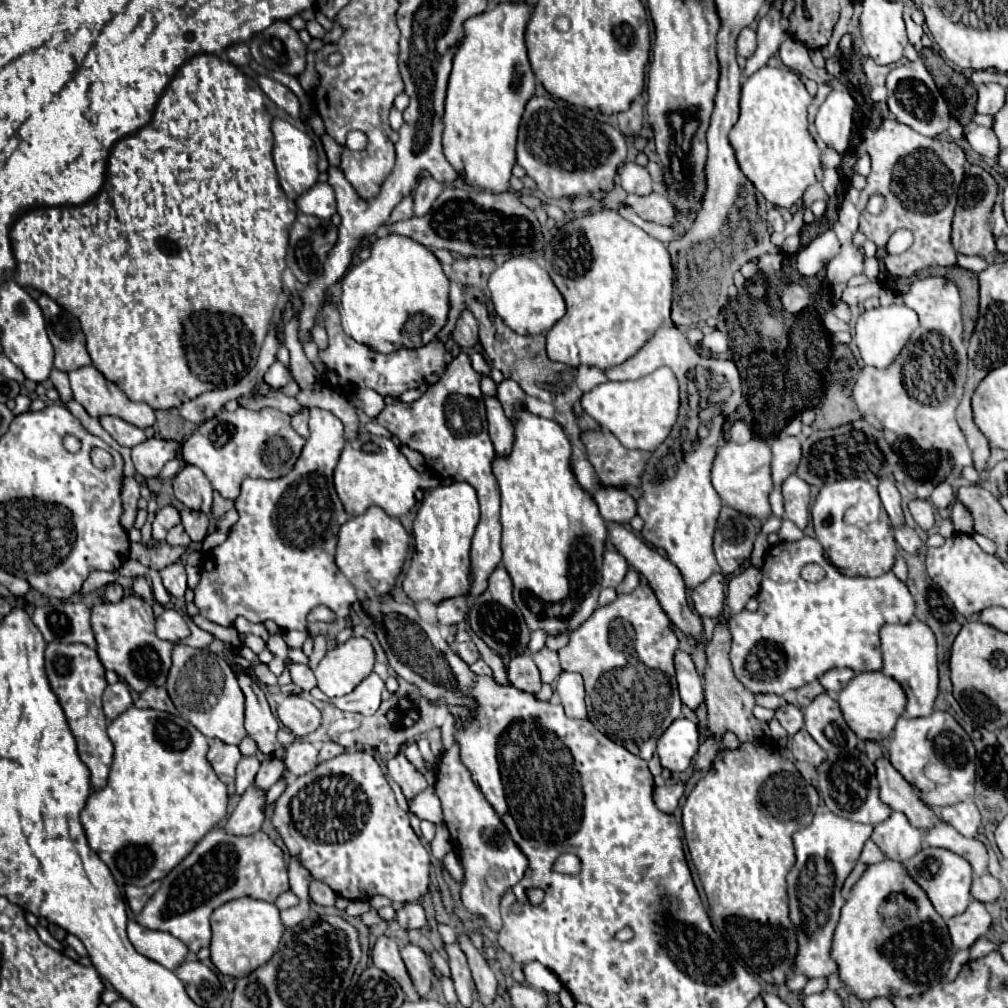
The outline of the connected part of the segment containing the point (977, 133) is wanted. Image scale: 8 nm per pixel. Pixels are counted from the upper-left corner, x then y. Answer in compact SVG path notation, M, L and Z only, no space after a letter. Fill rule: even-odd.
M972 124L966 130L966 140L970 142L974 152L978 152L982 156L988 156L988 158L996 158L998 156L998 138L996 138L992 128Z

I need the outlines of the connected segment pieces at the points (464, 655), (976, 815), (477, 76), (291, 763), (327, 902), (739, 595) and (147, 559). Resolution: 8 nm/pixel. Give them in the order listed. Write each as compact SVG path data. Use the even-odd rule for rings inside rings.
M460 642L458 644L458 656L466 662L466 664L474 664L478 658L480 658L480 654L478 654L478 650L476 650L476 646L474 646L474 642Z
M972 800L940 808L940 818L954 826L966 838L974 838L980 826L980 812Z
M514 2L514 4L498 4L494 10L488 10L480 16L466 20L464 22L466 38L454 56L452 74L448 82L444 134L442 134L444 156L468 186L476 186L492 194L510 190L512 168L516 166L516 134L524 106L532 98L536 86L536 78L528 62L528 52L526 52L528 48L524 40L528 18L530 18L530 6L526 2Z
M296 740L286 748L284 764L288 766L288 770L294 776L302 776L316 766L316 758L318 758L318 750L314 744L304 742L304 740Z
M312 880L310 882L310 900L316 902L318 906L334 906L336 904L336 894L324 882Z
M748 566L746 570L742 570L738 576L732 578L732 582L728 584L728 598L726 604L730 606L732 614L744 610L746 602L756 596L758 588L760 588L760 570L754 566ZM732 584L732 590L730 590Z
M160 542L156 546L146 546L146 544L130 546L130 558L138 560L144 566L154 568L154 570L162 570L162 568L178 562L184 552L186 552L186 548L174 548L174 546L168 546L166 542Z

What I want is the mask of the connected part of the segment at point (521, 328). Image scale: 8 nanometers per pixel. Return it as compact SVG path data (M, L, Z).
M516 256L498 266L490 276L490 292L496 314L518 334L548 334L550 328L564 316L566 304L548 272L528 256Z

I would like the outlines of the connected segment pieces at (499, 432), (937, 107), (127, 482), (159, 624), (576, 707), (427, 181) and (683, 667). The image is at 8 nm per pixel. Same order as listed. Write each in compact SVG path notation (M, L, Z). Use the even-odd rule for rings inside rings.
M484 396L484 404L486 404L488 430L490 430L490 440L494 444L494 450L496 450L496 454L506 456L512 450L512 442L514 442L512 420L504 414L498 398Z
M922 60L904 62L896 68L892 68L886 78L886 86L888 86L888 108L898 122L910 126L912 130L916 130L924 136L938 136L940 132L944 132L948 128L948 118L950 118L948 104L942 98L940 90L936 88L936 84Z
M124 478L124 486L122 486L122 504L124 504L124 514L120 518L120 524L130 530L134 526L134 520L136 520L136 502L140 498L140 486L136 482L136 478Z
M164 610L156 618L156 634L158 634L158 638L168 640L168 642L180 642L190 636L190 630L188 630L184 618L176 610Z
M562 672L556 682L556 692L570 718L586 718L584 680L578 672Z
M432 176L422 178L414 190L414 216L424 216L432 208L434 200L440 196L442 190L442 184L436 182Z
M678 650L674 656L674 664L676 664L676 682L678 682L682 704L686 704L690 710L696 710L704 702L702 678L696 672L690 654Z

